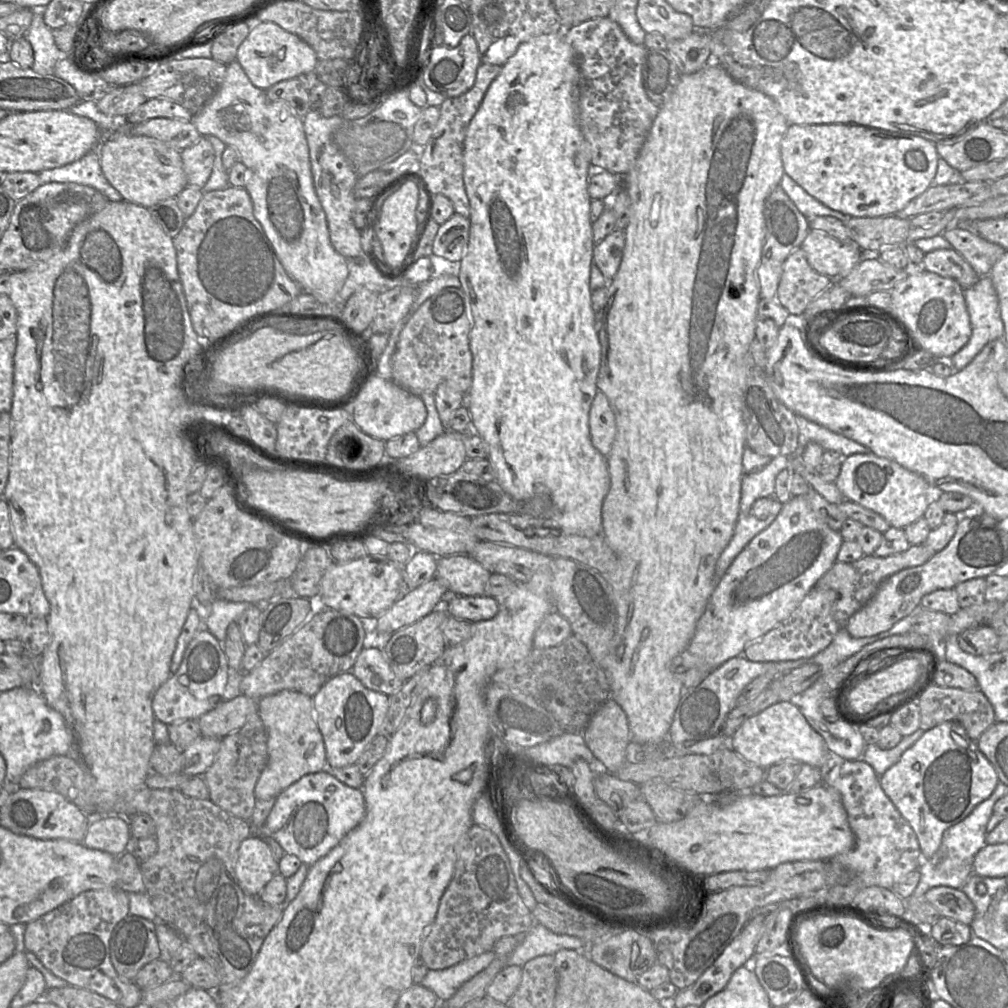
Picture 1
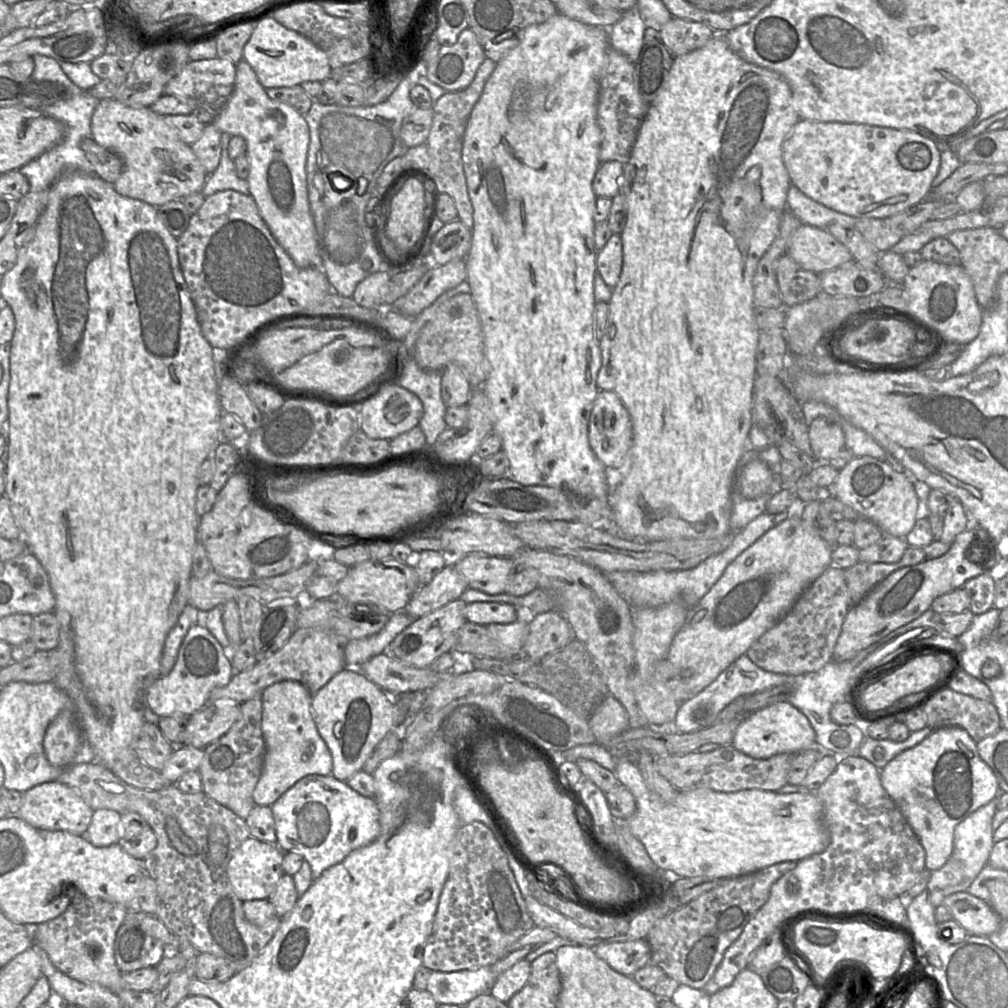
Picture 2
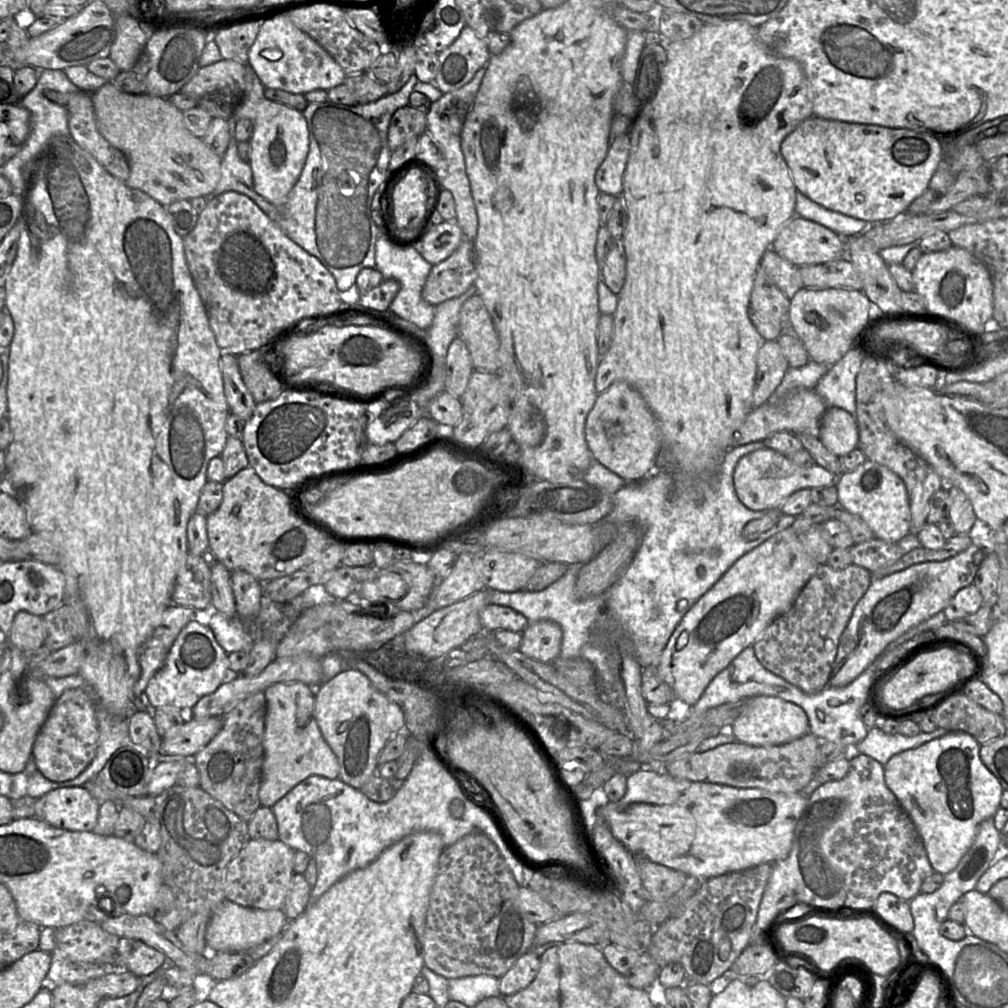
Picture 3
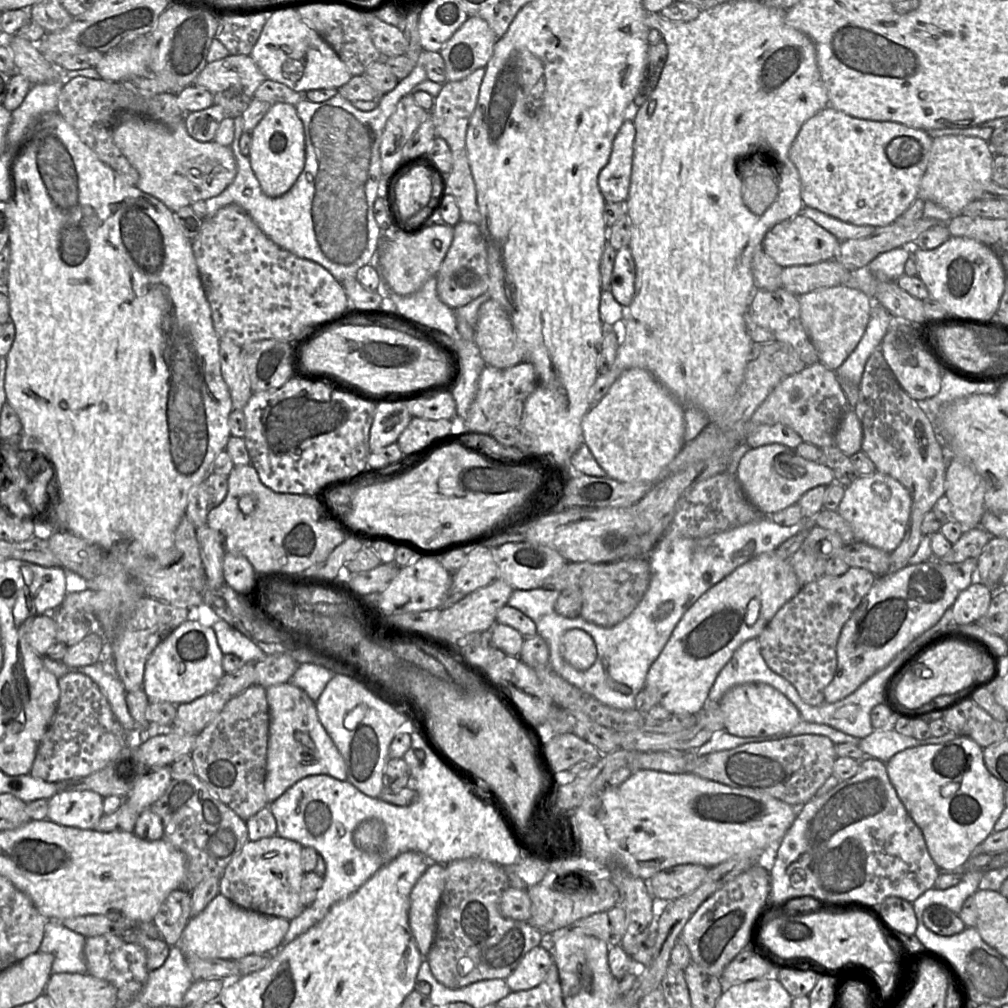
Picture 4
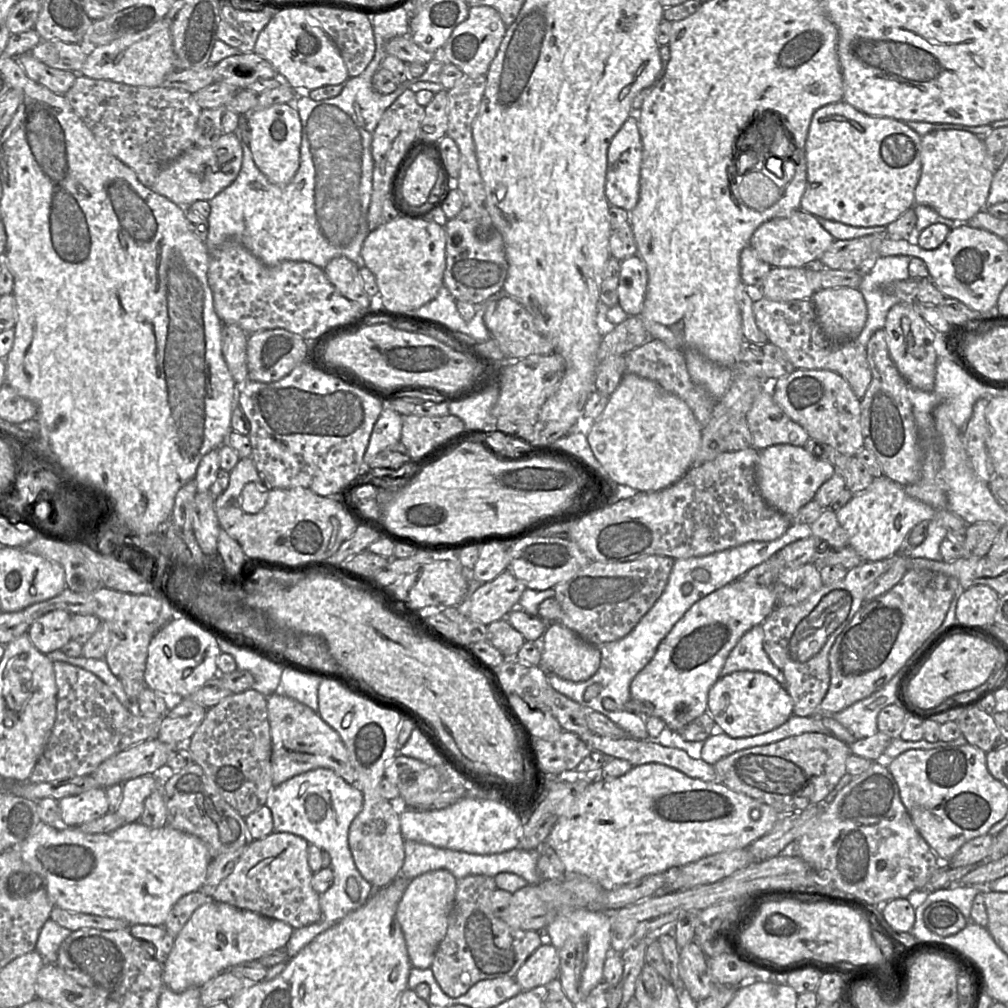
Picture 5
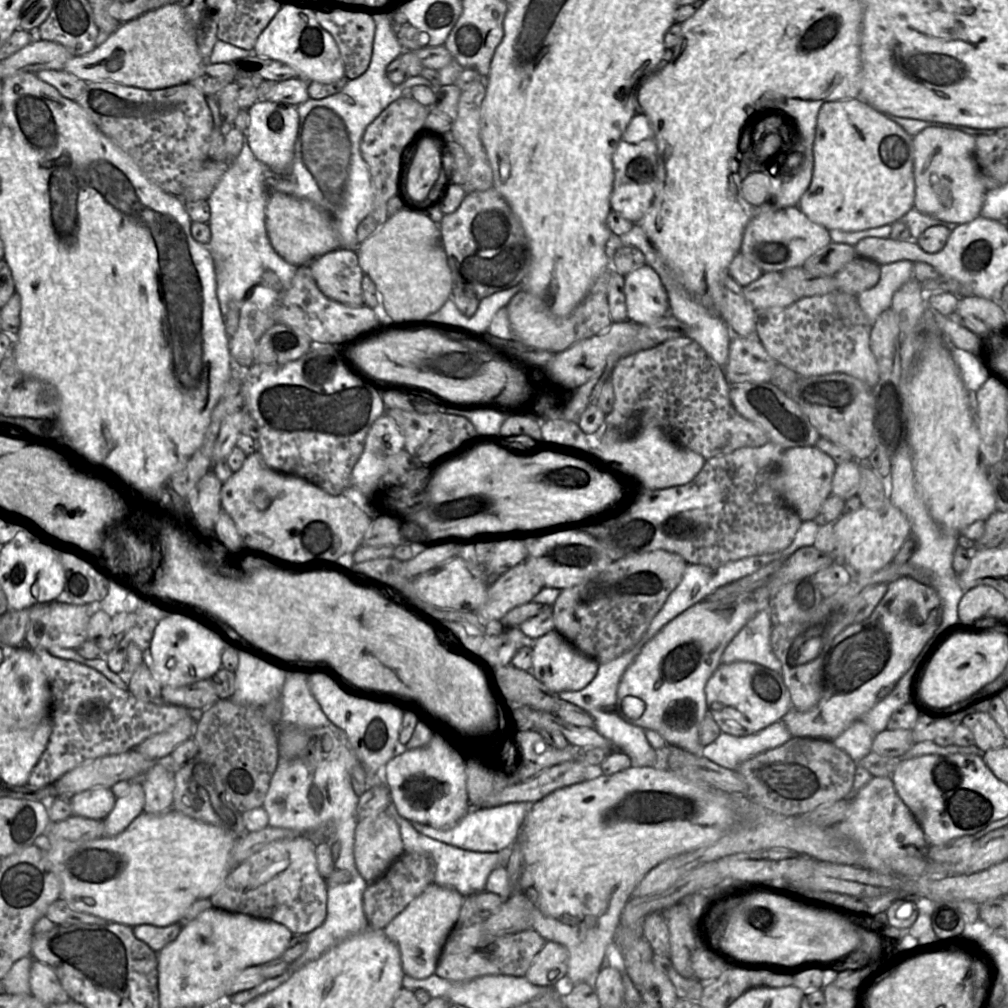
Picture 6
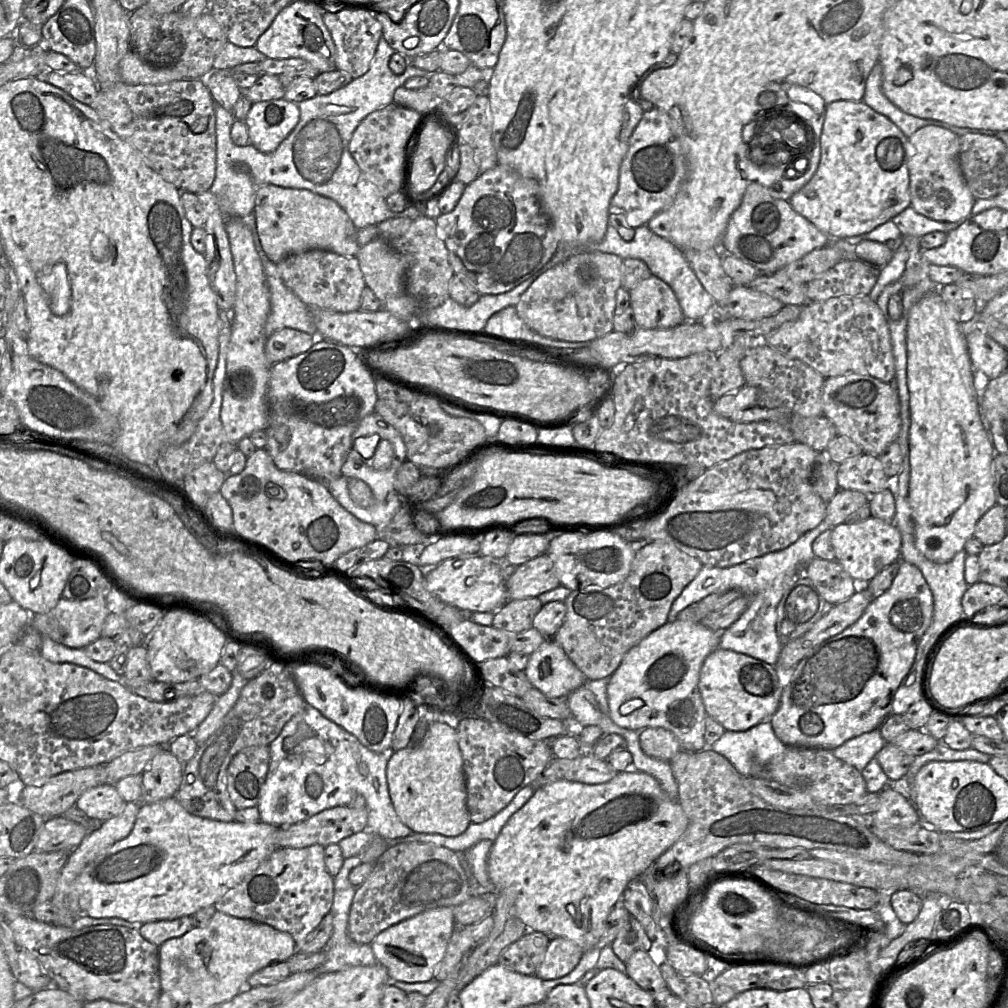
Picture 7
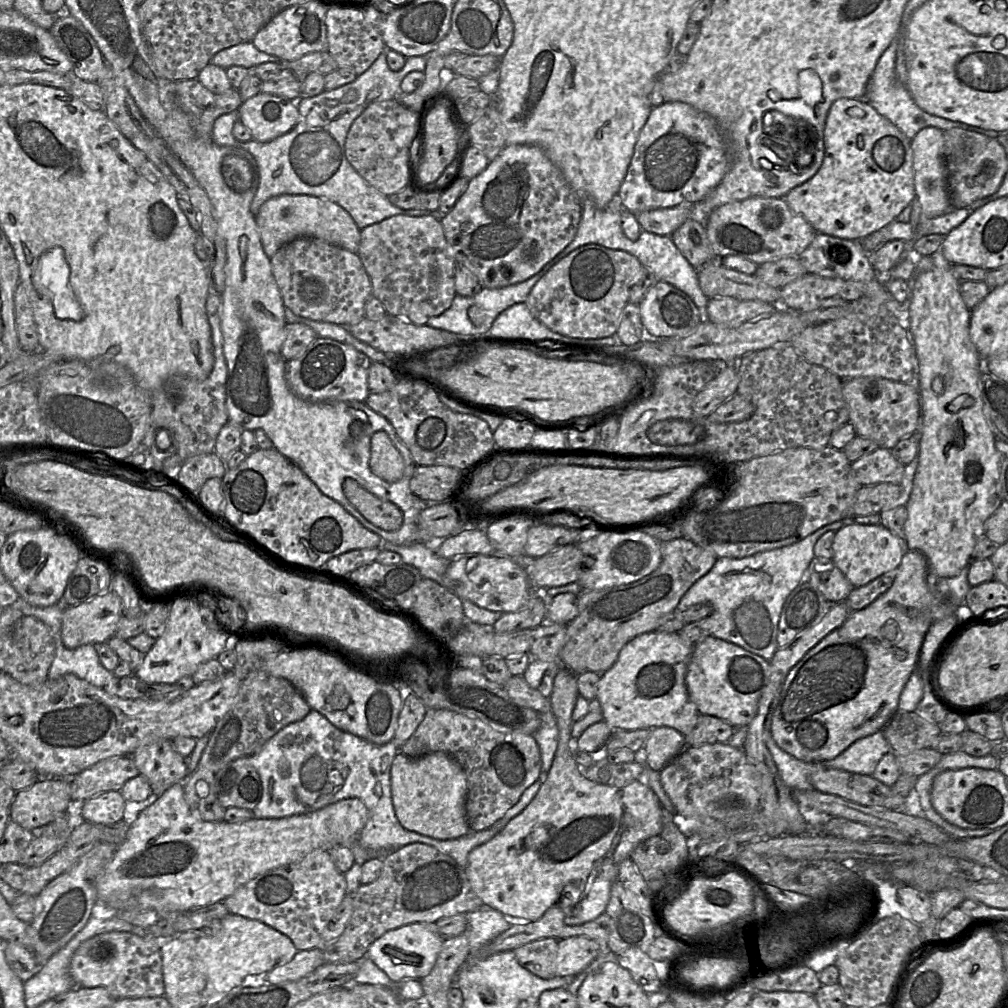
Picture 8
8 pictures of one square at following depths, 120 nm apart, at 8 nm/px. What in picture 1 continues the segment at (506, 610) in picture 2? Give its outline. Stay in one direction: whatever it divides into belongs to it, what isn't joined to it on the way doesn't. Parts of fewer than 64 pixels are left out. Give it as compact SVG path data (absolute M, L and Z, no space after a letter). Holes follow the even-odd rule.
M462 596L456 597L444 605L447 613L459 620L478 622L490 620L499 611L498 601L490 596Z

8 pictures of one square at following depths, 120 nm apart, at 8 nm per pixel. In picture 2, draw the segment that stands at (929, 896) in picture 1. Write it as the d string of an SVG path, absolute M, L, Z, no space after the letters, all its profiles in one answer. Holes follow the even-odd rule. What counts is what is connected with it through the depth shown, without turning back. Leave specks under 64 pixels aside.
M957 892L944 898L953 920L969 934L988 937L1000 927L1001 918L987 902L968 892Z

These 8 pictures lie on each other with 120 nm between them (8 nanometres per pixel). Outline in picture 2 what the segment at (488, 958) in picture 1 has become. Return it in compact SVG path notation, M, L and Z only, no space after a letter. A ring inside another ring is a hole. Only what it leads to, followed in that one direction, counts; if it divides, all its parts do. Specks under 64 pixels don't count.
M490 966L453 972L431 970L426 990L438 1005L455 1004L465 1007L475 997L490 994L494 982L495 975Z

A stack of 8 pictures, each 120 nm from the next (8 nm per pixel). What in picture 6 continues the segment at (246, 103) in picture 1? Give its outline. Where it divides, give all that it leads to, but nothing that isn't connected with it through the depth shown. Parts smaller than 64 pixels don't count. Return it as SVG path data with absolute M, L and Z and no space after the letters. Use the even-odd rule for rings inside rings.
M268 100L258 101L248 109L248 113L249 126L246 140L254 156L272 170L288 168L294 159L294 146L299 128L296 106Z

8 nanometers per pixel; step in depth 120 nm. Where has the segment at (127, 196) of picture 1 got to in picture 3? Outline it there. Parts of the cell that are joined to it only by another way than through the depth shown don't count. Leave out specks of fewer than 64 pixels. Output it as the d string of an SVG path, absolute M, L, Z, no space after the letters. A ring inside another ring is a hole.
M107 81L91 93L91 99L99 133L111 146L122 152L128 161L130 175L125 184L129 188L144 192L165 208L176 201L205 197L216 188L221 179L222 158L202 139L194 137L186 129L183 112L172 105L167 98L125 93Z

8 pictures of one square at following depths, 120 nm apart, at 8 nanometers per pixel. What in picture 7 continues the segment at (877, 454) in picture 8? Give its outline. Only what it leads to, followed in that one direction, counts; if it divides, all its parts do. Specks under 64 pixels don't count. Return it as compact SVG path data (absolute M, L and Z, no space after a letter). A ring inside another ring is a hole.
M865 453L840 463L837 471L840 490L856 490L867 496L888 489L888 480L878 457Z

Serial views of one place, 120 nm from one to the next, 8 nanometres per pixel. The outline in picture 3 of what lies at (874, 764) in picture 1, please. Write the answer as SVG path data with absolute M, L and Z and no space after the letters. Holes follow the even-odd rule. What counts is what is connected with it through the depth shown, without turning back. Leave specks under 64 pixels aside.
M875 726L869 729L862 741L852 747L852 751L870 756L880 764L885 765L893 755L917 748L947 733L947 730L937 728L930 733L921 732L916 736L908 737L902 734L886 734Z

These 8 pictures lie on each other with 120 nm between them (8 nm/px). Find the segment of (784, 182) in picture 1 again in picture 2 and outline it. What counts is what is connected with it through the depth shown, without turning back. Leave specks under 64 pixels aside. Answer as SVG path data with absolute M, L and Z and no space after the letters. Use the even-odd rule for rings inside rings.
M793 184L790 185L787 193L787 209L789 209L802 224L825 229L832 223L838 223L846 228L854 228L856 219L860 219L837 212L814 201Z

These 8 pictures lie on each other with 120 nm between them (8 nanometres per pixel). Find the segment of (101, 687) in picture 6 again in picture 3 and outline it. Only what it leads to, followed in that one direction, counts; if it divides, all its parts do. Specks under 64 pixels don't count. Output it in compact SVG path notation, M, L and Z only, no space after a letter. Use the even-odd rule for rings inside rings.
M80 688L65 691L55 701L32 749L36 767L45 778L53 782L73 780L94 759L99 739L97 704Z

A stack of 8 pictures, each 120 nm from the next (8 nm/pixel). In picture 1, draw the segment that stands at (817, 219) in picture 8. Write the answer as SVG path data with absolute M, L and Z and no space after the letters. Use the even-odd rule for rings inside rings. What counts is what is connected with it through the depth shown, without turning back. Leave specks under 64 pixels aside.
M790 124L781 142L784 172L808 194L830 209L849 217L895 215L931 187L939 155L933 142L916 135L869 128L857 124Z

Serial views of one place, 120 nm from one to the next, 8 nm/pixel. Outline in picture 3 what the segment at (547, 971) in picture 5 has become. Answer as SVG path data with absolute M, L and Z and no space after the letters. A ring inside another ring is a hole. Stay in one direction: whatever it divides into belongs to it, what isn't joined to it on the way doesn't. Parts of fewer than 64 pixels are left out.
M527 951L499 978L501 995L512 995L525 989L536 978L540 966L540 957L533 951Z

